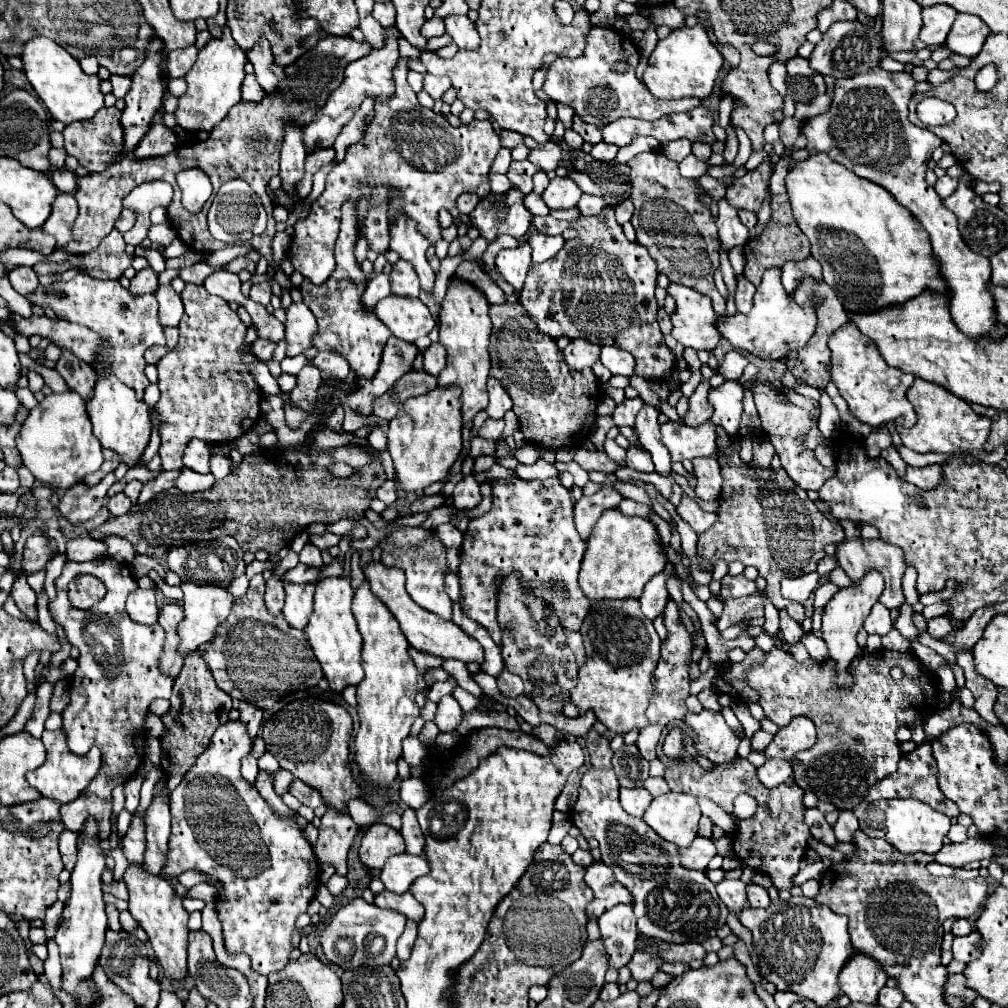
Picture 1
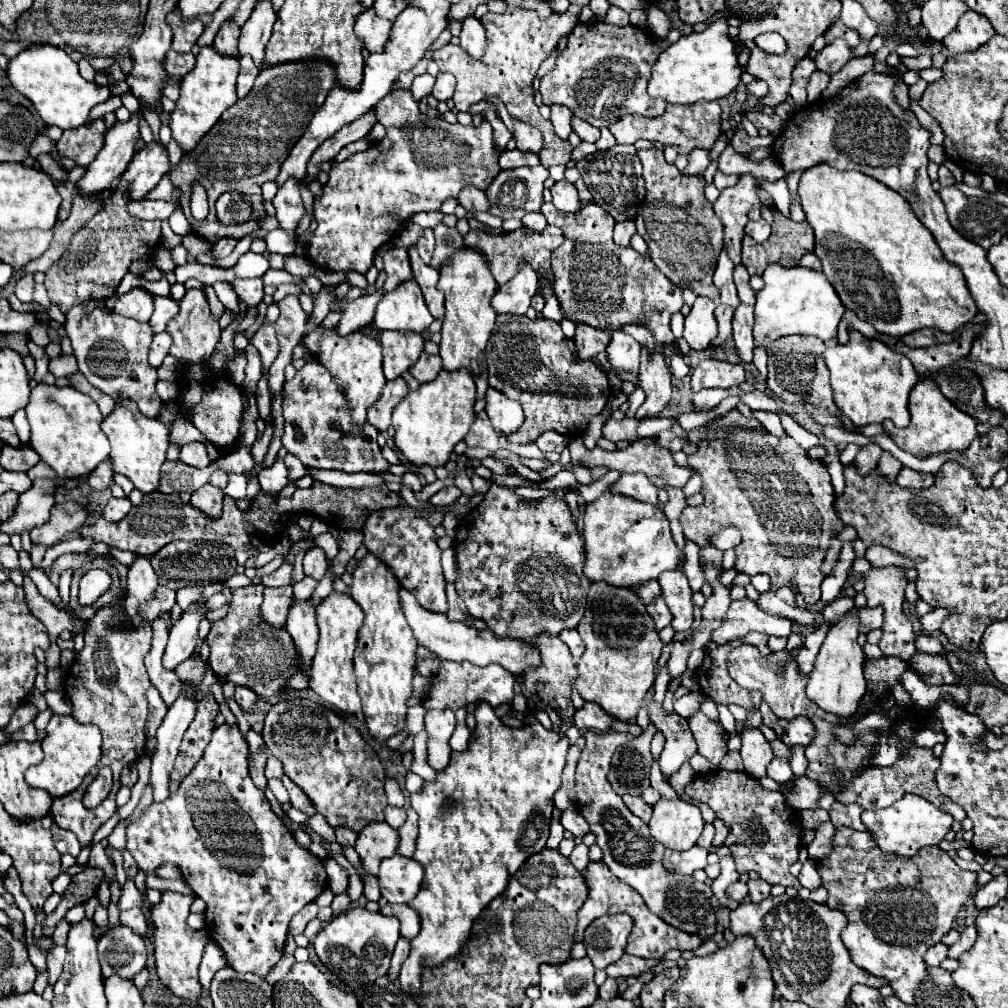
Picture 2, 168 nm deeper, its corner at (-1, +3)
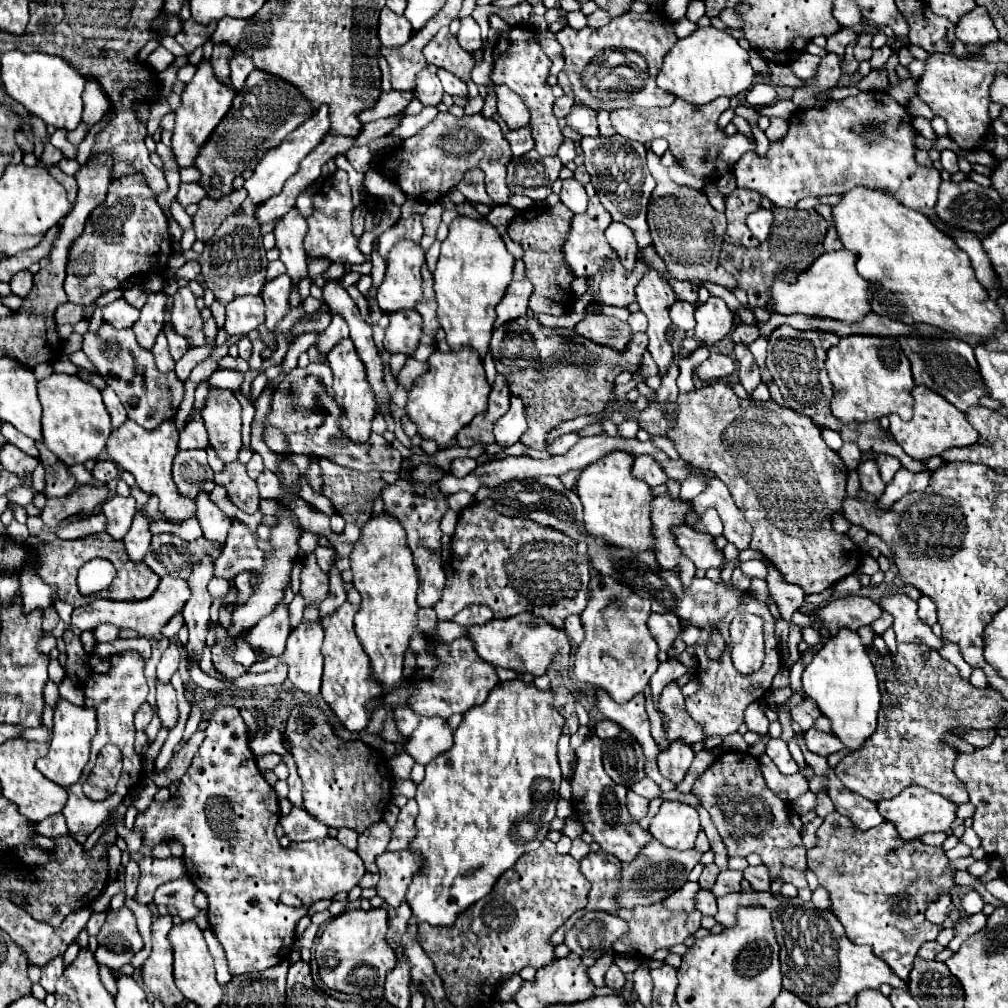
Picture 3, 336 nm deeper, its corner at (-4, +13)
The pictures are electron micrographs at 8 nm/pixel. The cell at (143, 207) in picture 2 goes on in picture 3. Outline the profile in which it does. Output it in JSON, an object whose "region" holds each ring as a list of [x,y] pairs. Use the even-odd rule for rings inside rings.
{"region":[[[180,183],[180,191],[176,195],[176,199],[186,207],[190,203],[200,203],[206,197],[204,187],[200,187],[198,183]]]}

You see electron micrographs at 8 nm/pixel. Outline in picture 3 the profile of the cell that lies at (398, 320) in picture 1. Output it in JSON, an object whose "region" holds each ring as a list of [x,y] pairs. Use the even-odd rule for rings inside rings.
{"region":[[[402,239],[396,243],[386,259],[386,275],[378,287],[378,307],[384,311],[414,309],[422,297],[420,269],[424,265],[424,249],[420,243]]]}

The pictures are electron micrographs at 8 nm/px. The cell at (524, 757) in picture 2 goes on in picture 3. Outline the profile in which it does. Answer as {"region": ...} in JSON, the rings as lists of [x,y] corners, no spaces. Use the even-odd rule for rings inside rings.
{"region":[[[522,679],[500,681],[482,705],[464,713],[460,727],[454,731],[452,749],[426,765],[426,777],[418,785],[416,793],[416,803],[420,809],[416,817],[418,833],[410,843],[410,849],[422,857],[422,869],[410,883],[406,903],[418,921],[450,927],[458,913],[486,897],[488,891],[492,891],[496,879],[508,871],[526,851],[540,847],[548,833],[548,823],[554,819],[562,781],[556,745],[564,723],[566,719],[552,705],[550,691],[540,691]],[[536,783],[538,795],[542,795],[544,801],[544,825],[534,823],[536,817],[532,815],[536,811],[536,803],[532,803],[532,791]],[[526,825],[534,825],[534,833],[530,831],[530,837],[524,837]]]}

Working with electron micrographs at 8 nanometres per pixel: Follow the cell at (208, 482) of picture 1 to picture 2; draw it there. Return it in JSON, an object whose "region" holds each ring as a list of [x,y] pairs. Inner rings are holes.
{"region":[[[205,483],[201,489],[193,491],[191,505],[207,513],[209,517],[219,517],[221,515],[221,505],[223,505],[223,491],[217,489],[215,485]]]}

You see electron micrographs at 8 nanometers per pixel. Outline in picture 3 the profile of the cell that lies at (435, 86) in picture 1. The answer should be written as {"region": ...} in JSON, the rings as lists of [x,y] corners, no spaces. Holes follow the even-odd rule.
{"region":[[[438,69],[438,77],[440,77],[440,81],[442,81],[442,85],[444,85],[444,91],[446,91],[448,95],[458,95],[458,97],[468,99],[468,87],[466,87],[464,81],[456,79],[456,75],[452,75],[450,71]]]}

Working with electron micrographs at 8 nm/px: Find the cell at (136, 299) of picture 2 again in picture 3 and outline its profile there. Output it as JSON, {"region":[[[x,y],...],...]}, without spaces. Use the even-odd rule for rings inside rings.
{"region":[[[116,299],[114,303],[106,305],[102,311],[102,321],[112,323],[114,327],[132,327],[132,323],[138,319],[140,309],[134,309],[124,299]]]}

